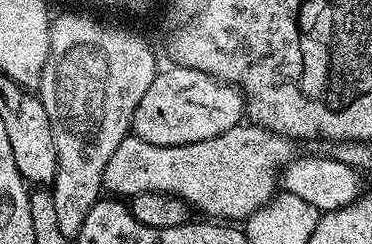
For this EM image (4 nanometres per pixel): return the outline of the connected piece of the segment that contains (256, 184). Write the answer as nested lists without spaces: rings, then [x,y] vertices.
[[[240,123],[231,130],[203,142],[181,146],[154,146],[134,135],[119,144],[105,163],[103,187],[108,194],[119,199],[130,199],[142,193],[168,193],[180,197],[192,210],[200,209],[207,219],[222,219],[227,223],[243,223],[263,205],[268,205],[277,192],[283,166],[290,163],[297,150],[290,137],[282,137],[254,123]]]

